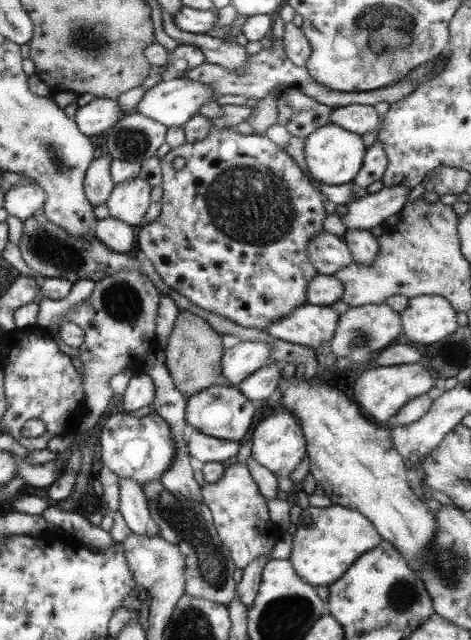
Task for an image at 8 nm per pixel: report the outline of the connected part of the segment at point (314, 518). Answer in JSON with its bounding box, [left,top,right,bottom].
[288,505,382,586]

